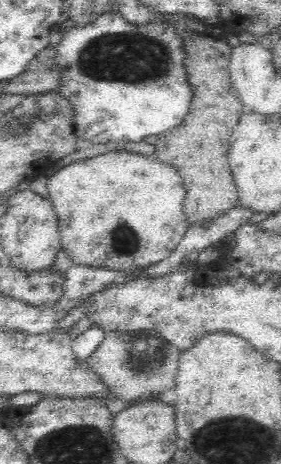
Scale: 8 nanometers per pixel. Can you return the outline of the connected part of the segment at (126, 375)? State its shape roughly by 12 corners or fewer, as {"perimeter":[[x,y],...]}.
{"perimeter":[[151,329],[102,331],[87,364],[133,402],[174,388],[183,349]]}

